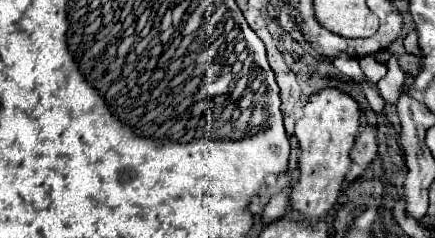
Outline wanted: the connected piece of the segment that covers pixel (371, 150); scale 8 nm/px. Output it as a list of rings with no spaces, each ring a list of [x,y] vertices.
[[[365,127],[365,131],[361,135],[357,135],[349,157],[361,169],[367,169],[367,165],[375,159],[375,155],[377,155],[377,129]]]

